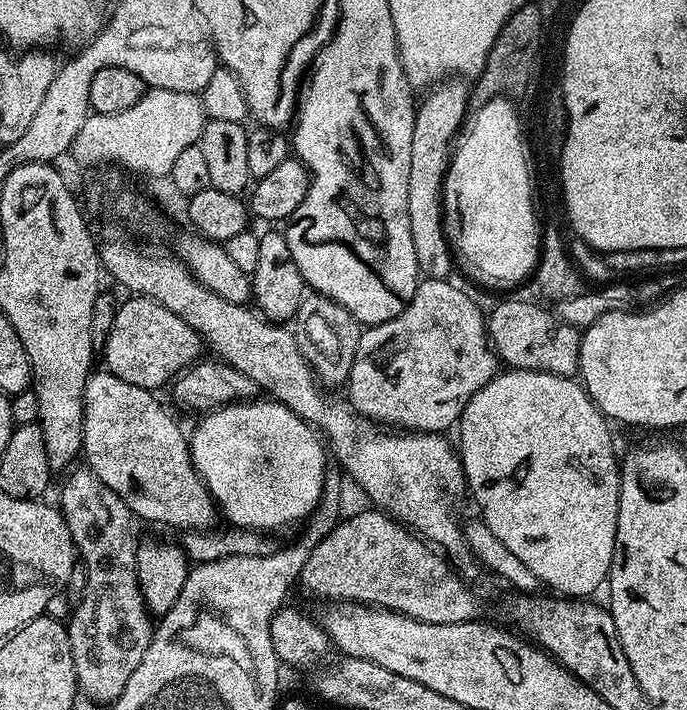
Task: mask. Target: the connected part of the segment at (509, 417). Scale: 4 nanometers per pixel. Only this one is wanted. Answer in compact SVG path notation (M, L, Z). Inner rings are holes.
M508 368L497 371L496 376L478 394L470 398L466 410L460 415L458 429L460 428L460 444L458 440L458 455L460 463L464 466L464 479L470 496L476 499L480 507L479 519L484 521L490 530L494 530L502 546L510 549L510 554L518 558L538 578L545 589L559 594L564 598L588 598L591 592L605 587L608 571L614 558L616 545L616 531L618 530L618 506L620 505L620 465L618 452L612 445L612 432L610 421L601 412L600 407L593 402L588 391L579 379L570 376L559 376L549 372L539 372L529 368Z

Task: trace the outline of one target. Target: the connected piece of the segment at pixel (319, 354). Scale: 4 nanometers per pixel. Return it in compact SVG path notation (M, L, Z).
M316 293L305 295L296 315L292 320L292 328L299 349L302 350L312 371L323 385L343 385L353 366L354 355L357 354L358 342L362 326L344 307L338 306L332 299Z

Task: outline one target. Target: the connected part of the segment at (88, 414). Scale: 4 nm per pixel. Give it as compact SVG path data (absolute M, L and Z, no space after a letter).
M93 371L84 391L83 459L126 502L133 517L179 530L211 529L218 512L192 465L189 437L152 396L149 389L122 382L113 372Z

